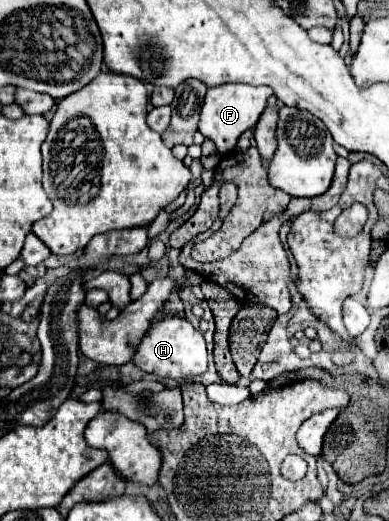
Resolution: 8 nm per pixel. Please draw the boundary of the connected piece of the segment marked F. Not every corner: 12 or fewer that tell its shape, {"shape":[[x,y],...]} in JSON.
{"shape":[[227,83],[207,90],[199,132],[229,154],[273,94]]}

